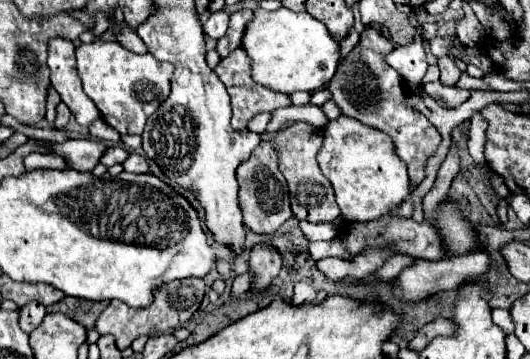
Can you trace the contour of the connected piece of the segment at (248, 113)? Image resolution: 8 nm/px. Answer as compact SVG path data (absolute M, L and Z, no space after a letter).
M236 48L226 58L222 58L220 64L214 68L214 72L218 74L218 78L222 80L222 84L226 86L226 90L228 90L228 94L232 98L232 128L234 130L244 130L248 126L248 122L260 112L274 112L276 108L290 106L290 96L276 94L274 90L270 90L266 86L260 86L260 84L256 84L252 80L252 76L250 76L250 60L248 60L246 52L242 52L242 48Z

